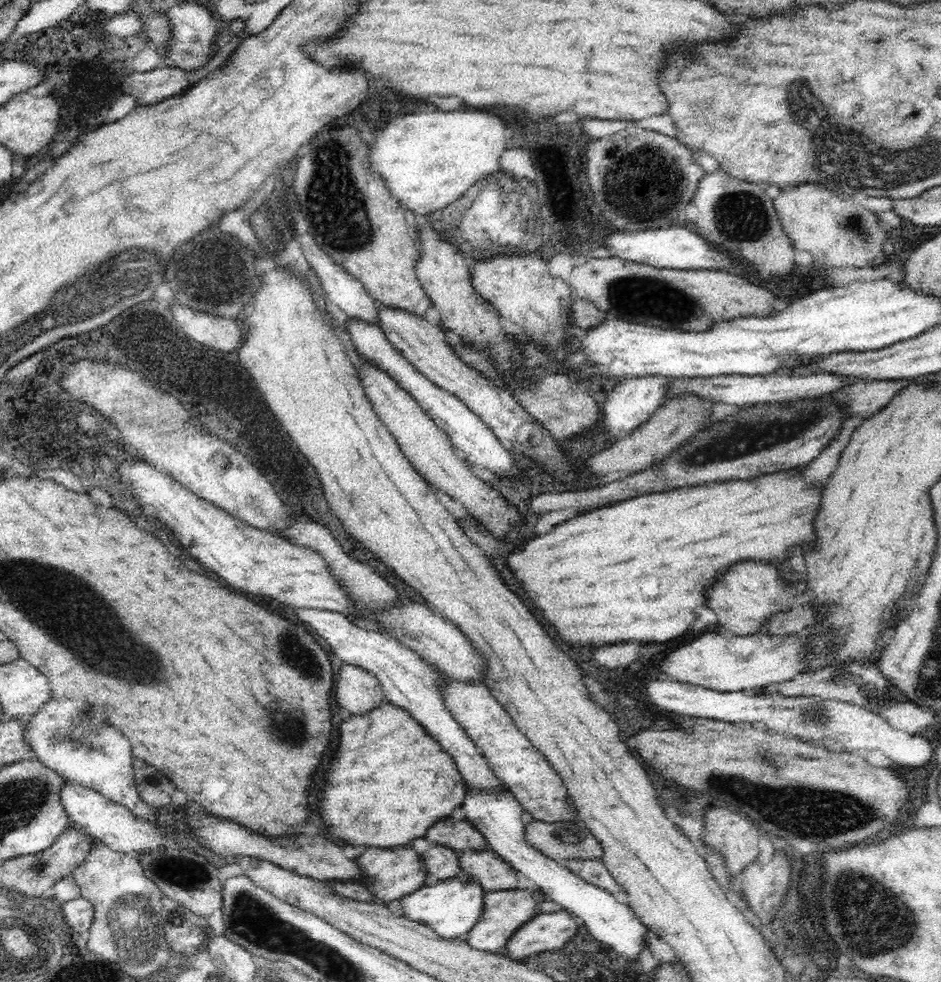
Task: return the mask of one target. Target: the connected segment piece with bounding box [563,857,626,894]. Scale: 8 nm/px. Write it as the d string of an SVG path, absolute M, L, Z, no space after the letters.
M568 857L563 863L585 881L604 889L606 892L614 894L626 891L623 885L616 881L615 877L608 872L606 865L600 858Z

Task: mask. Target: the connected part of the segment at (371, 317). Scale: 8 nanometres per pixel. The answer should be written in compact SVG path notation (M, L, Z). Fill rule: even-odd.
M294 228L292 236L294 240L300 243L302 254L304 254L304 258L308 260L308 264L311 264L311 267L315 269L315 272L319 275L324 290L327 290L328 299L344 310L349 318L368 323L369 326L380 326L380 316L378 312L384 308L384 305L372 299L360 281L357 281L354 276L348 274L344 270L344 267L337 265L334 260L332 260L332 257L320 248L320 245L311 237L310 233L302 236L302 234L299 234L298 230Z

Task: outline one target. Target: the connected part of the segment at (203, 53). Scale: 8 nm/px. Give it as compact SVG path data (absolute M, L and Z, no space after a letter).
M194 3L175 4L168 10L175 23L175 40L170 57L178 69L198 70L210 62L212 40L218 40L220 24L214 22L214 12Z

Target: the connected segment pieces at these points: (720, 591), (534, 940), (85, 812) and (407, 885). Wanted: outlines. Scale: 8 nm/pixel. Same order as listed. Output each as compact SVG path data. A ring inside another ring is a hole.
M744 560L744 564L736 564L736 568L730 568L727 574L720 576L720 580L708 590L708 608L713 610L717 616L717 625L727 628L735 636L749 636L760 632L764 628L763 624L778 610L786 608L786 600L796 594L796 586L788 586L778 574L774 565L756 564L754 560Z
M563 908L557 912L540 913L512 935L505 944L505 955L512 960L548 954L564 946L583 929L581 921Z
M67 783L60 790L60 795L72 826L83 829L83 832L94 836L96 841L107 844L112 850L135 857L144 852L164 849L162 846L162 840L166 838L164 830L160 826L140 822L142 817L136 817L126 805L116 804L115 801L108 800L106 796L91 788L73 783Z
M412 844L392 847L373 845L372 848L366 848L360 854L359 860L367 873L367 879L358 882L361 882L375 896L375 902L378 904L388 905L392 900L399 900L403 896L412 894L429 882L422 855Z

